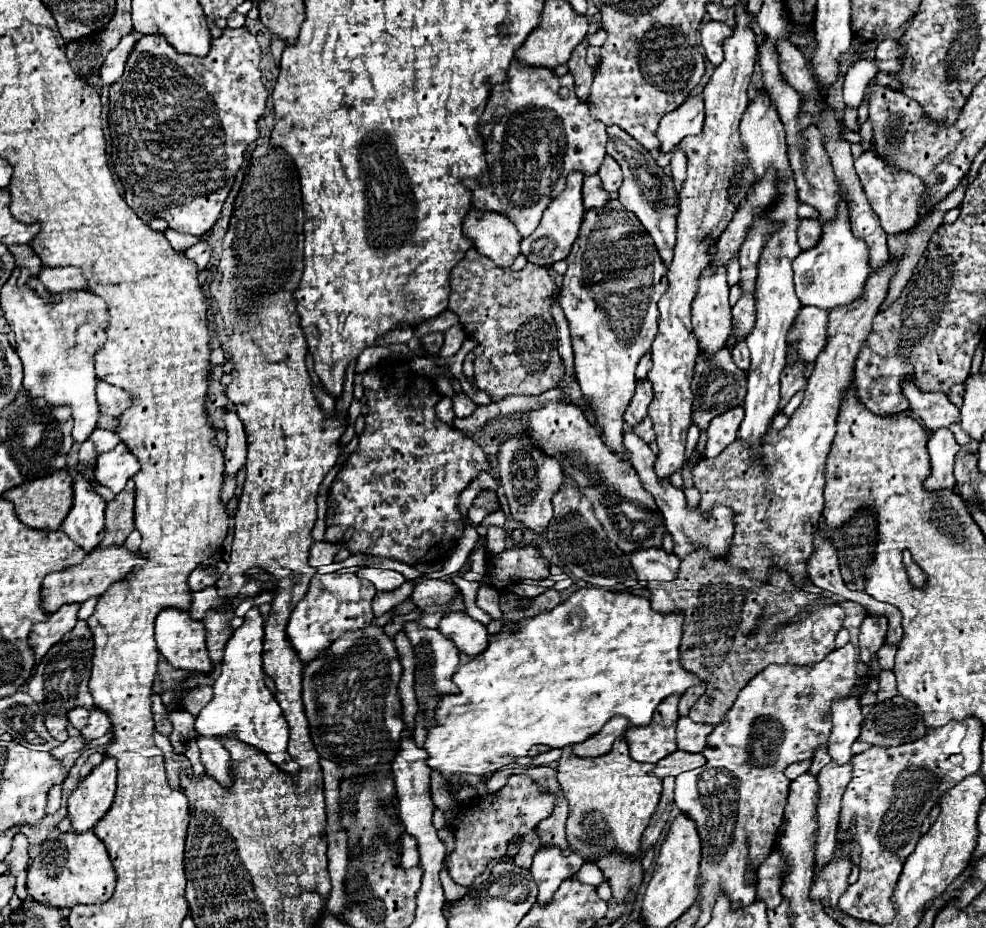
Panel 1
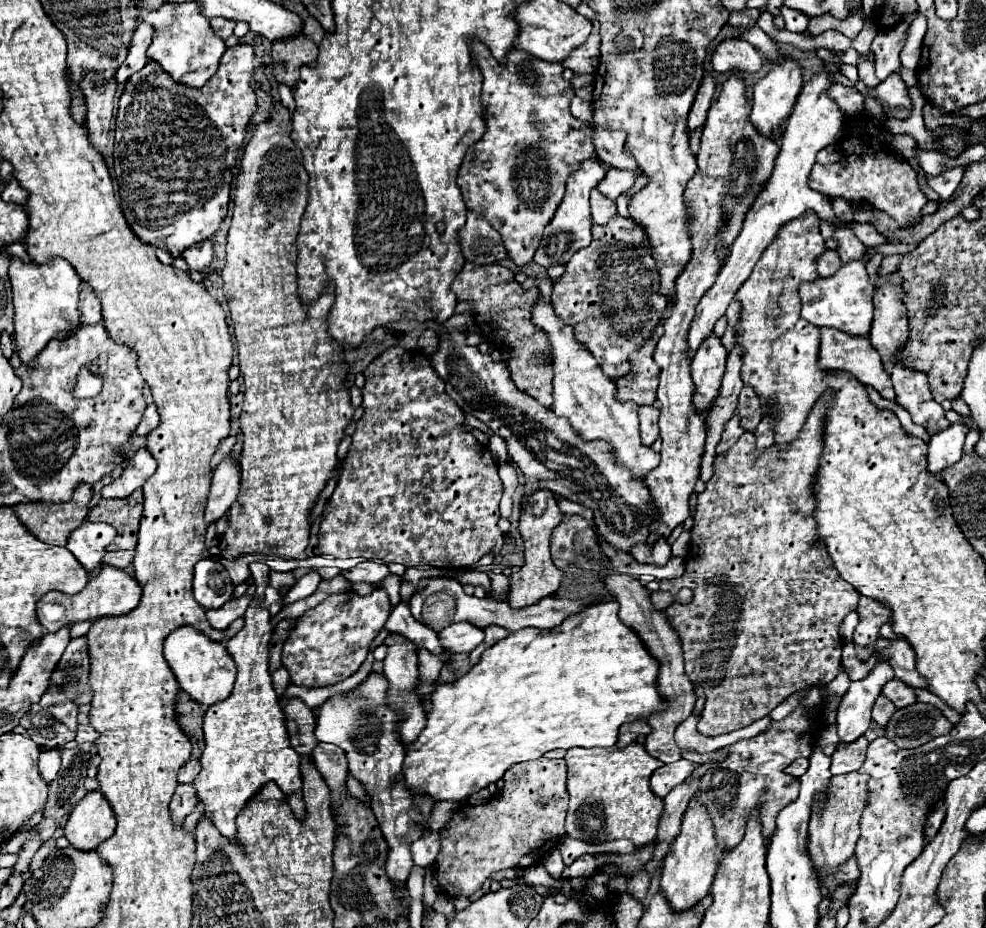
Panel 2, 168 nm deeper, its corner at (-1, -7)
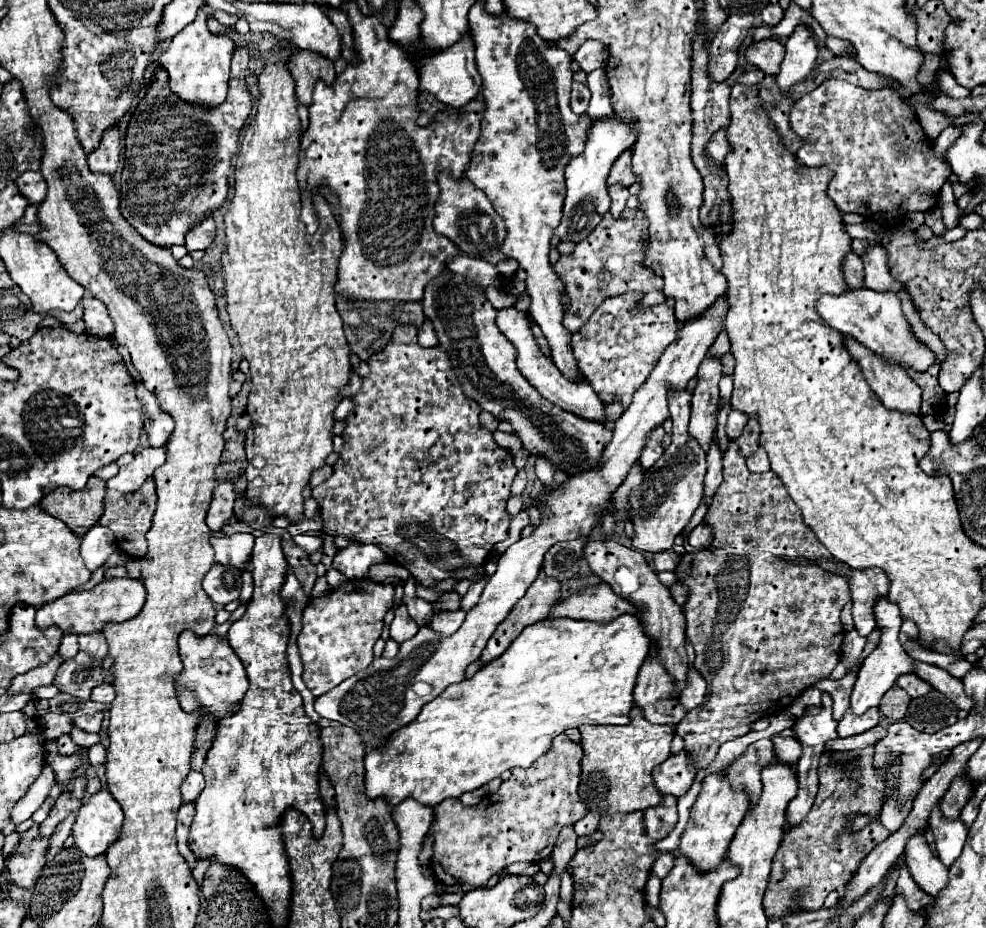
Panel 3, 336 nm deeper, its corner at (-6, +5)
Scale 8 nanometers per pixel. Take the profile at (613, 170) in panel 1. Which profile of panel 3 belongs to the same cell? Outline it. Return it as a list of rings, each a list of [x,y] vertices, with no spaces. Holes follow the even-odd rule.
[[[624,151],[624,155],[620,155],[616,159],[616,163],[612,165],[610,169],[610,175],[608,175],[608,185],[624,185],[624,187],[630,187],[636,183],[636,177],[632,175],[632,169],[630,169],[630,155],[632,151]]]

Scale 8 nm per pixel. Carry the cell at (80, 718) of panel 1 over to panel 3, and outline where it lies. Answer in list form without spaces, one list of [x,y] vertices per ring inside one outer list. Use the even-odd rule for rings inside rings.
[[[102,683],[102,685],[94,687],[94,689],[92,689],[90,699],[92,699],[92,701],[96,701],[96,703],[106,703],[106,705],[110,705],[110,703],[112,703],[112,699],[114,699],[112,685],[110,685],[110,683]]]

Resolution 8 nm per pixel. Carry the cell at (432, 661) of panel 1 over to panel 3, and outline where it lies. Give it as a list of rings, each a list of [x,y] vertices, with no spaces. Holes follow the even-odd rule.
[[[410,577],[406,583],[404,583],[404,605],[410,613],[410,617],[420,625],[420,627],[426,627],[430,625],[430,619],[432,619],[432,613],[434,613],[434,607],[432,603],[420,599],[414,595],[414,577]]]

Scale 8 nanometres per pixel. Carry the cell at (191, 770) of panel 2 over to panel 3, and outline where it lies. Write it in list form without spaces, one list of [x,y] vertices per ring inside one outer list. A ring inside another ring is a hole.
[[[190,769],[190,773],[186,775],[184,783],[182,783],[182,797],[184,801],[194,801],[196,795],[204,789],[204,775],[202,771]]]

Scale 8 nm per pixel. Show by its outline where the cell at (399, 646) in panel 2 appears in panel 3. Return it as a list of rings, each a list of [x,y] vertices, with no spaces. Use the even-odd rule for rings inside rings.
[[[398,603],[398,605],[396,605],[396,617],[394,617],[394,621],[390,623],[390,637],[392,637],[396,643],[402,643],[402,641],[414,637],[416,633],[418,633],[416,623],[412,623],[412,619],[408,619],[408,611],[404,611],[404,605]]]

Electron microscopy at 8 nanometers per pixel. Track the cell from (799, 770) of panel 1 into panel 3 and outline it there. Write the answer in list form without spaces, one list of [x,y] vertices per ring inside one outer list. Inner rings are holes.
[[[774,737],[774,749],[782,763],[794,765],[802,755],[802,745],[794,737]]]

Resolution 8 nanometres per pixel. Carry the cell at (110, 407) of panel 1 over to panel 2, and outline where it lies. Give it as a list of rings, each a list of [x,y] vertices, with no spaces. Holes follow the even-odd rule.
[[[149,405],[149,407],[145,409],[143,421],[141,421],[139,427],[137,427],[137,435],[145,435],[145,437],[147,437],[157,425],[159,425],[159,413],[157,413],[155,405]]]

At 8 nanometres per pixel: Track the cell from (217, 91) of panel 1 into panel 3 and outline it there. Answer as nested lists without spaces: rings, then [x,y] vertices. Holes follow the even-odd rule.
[[[236,47],[232,53],[232,73],[230,73],[230,89],[224,103],[216,107],[196,105],[180,99],[172,93],[166,71],[162,67],[156,69],[156,77],[148,85],[146,95],[140,99],[138,107],[132,111],[126,139],[124,139],[124,169],[120,177],[120,211],[124,219],[150,243],[160,247],[184,245],[184,235],[196,227],[202,219],[214,215],[228,195],[228,171],[230,159],[238,151],[240,129],[244,127],[250,109],[252,95],[246,85],[246,67],[248,67],[248,47]]]

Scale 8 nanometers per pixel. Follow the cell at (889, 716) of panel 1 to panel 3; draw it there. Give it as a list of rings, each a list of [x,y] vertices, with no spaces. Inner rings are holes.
[[[932,689],[928,695],[916,697],[908,705],[904,721],[922,733],[936,733],[946,725],[956,723],[956,707],[940,691]]]

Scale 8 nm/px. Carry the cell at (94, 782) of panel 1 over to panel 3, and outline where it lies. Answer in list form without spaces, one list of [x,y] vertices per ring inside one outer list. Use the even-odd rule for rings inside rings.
[[[100,789],[76,813],[76,823],[72,827],[74,845],[88,857],[102,855],[112,839],[118,839],[124,815],[116,799]]]

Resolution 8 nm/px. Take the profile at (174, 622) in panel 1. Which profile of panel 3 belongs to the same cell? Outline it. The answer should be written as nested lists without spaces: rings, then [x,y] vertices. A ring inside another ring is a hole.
[[[184,631],[178,637],[178,645],[180,645],[180,659],[184,665],[184,671],[178,677],[178,693],[182,709],[194,711],[196,707],[200,707],[202,713],[212,713],[218,719],[224,717],[226,713],[232,713],[236,709],[236,703],[244,697],[244,691],[248,689],[248,679],[244,665],[240,663],[230,643],[218,635],[200,637],[192,631]]]

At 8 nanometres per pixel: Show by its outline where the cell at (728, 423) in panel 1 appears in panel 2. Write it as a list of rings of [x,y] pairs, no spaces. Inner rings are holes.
[[[735,415],[735,419],[731,419],[731,421],[727,423],[727,427],[725,427],[723,435],[721,435],[721,441],[717,443],[717,455],[725,453],[725,451],[739,439],[739,435],[743,435],[743,429],[741,429],[741,425],[739,425],[739,415]]]

